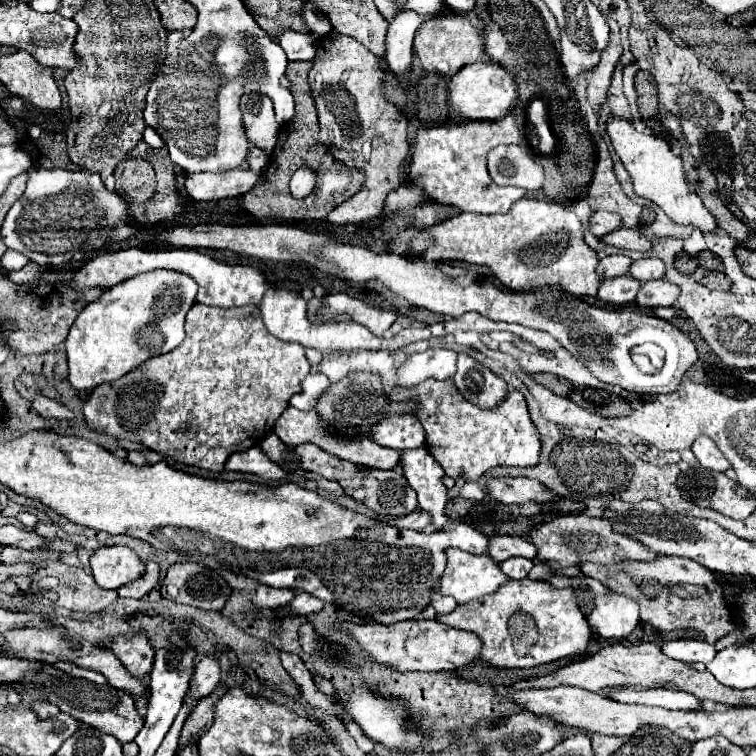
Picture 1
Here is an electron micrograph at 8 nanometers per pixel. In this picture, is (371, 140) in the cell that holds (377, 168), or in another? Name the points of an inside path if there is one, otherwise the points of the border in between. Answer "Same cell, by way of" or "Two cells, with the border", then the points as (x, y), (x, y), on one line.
Same cell, by way of (382, 145)

